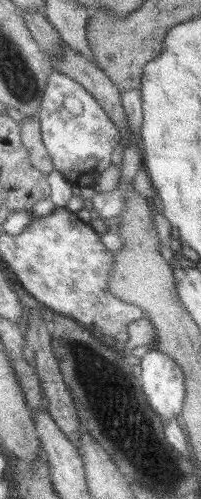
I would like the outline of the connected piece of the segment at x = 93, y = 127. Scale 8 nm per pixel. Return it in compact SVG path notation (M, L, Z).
M52 70L48 76L48 82L46 82L46 93L43 96L40 117L44 144L53 169L59 171L62 177L74 186L88 187L96 184L100 173L111 164L110 155L112 155L112 151L120 144L119 130L112 123L109 114L79 83L68 76L64 76L61 72Z

